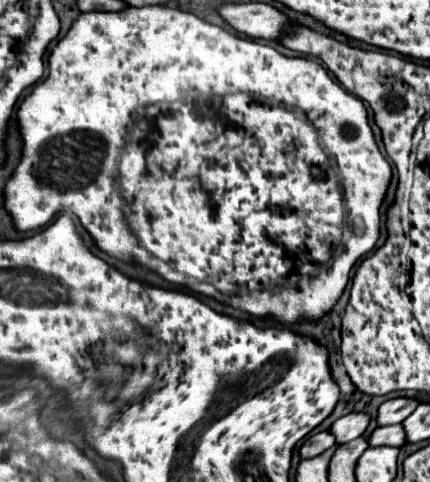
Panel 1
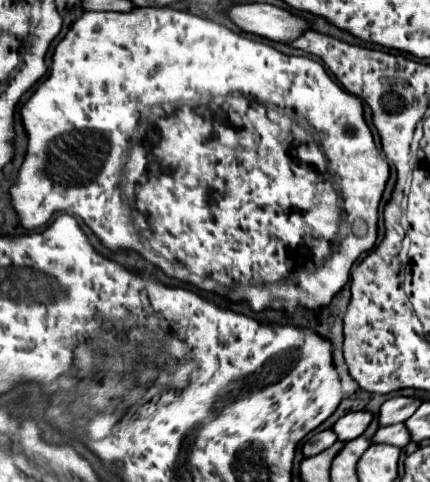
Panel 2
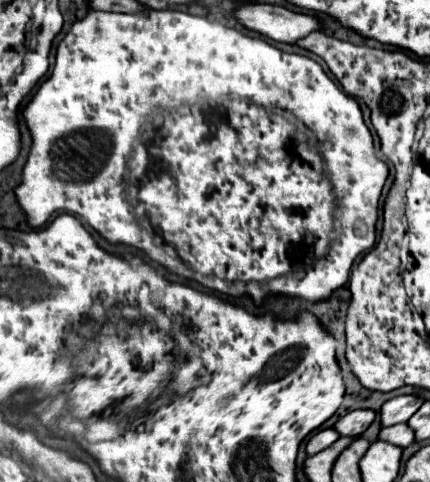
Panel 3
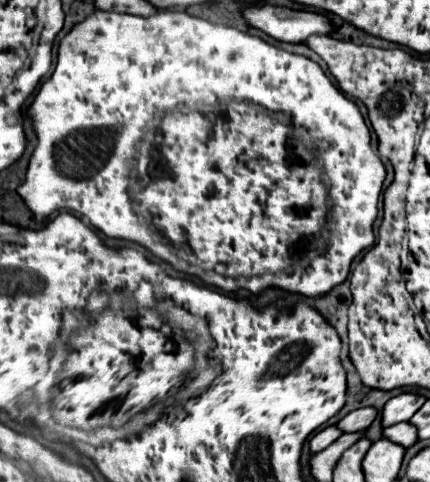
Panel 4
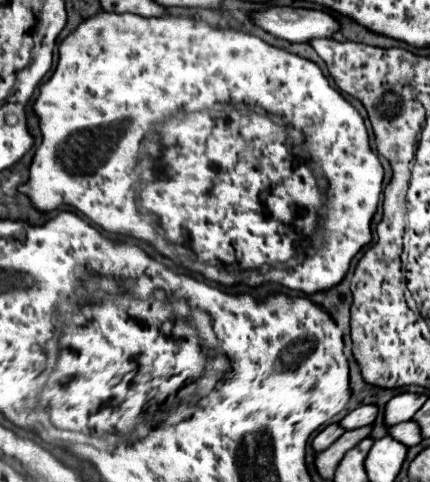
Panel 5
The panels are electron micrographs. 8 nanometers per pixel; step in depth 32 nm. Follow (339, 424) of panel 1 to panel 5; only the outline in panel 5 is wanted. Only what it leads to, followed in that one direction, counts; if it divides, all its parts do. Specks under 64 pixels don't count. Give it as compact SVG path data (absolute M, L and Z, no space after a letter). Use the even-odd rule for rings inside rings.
M360 406L352 412L348 412L342 420L340 420L340 426L344 430L356 430L356 428L362 428L362 426L370 426L378 416L378 408L376 406Z

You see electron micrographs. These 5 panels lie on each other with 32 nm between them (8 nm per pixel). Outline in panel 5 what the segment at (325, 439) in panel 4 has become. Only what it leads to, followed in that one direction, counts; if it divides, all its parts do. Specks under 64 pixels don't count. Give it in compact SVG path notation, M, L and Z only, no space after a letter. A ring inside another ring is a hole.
M330 424L330 426L326 426L326 428L312 440L312 448L314 448L316 452L322 452L322 450L326 450L332 442L336 442L340 436L342 436L342 428L340 428L338 424Z

